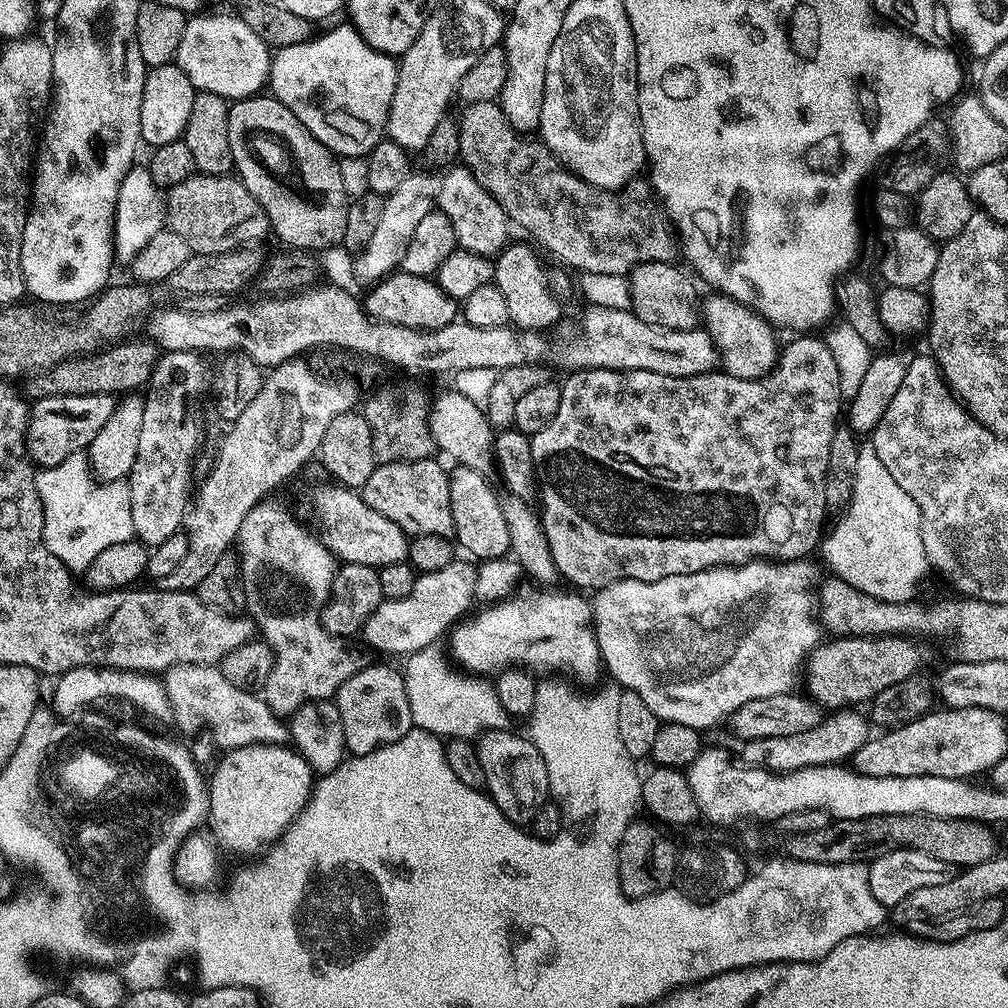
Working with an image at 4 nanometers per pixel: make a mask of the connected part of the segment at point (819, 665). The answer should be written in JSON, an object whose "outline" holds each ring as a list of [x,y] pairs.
{"outline":[[[845,636],[843,638],[829,639],[829,644],[817,643],[806,656],[806,663],[802,668],[802,680],[808,687],[807,695],[821,709],[824,710],[844,710],[849,706],[860,706],[860,703],[871,702],[875,696],[882,694],[886,686],[894,686],[894,682],[900,682],[907,676],[913,675],[917,671],[916,663],[920,656],[916,653],[916,648],[909,639],[900,636],[879,636],[871,638],[868,636]]]}

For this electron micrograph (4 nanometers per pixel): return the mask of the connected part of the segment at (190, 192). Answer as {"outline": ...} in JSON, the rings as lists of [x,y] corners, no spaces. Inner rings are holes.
{"outline":[[[193,174],[166,192],[166,224],[178,238],[183,238],[192,254],[226,254],[236,248],[255,245],[264,235],[269,235],[268,219],[258,206],[254,194],[235,175],[206,176]]]}

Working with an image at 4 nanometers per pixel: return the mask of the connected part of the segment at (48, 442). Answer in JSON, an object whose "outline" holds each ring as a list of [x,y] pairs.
{"outline":[[[106,394],[89,396],[41,396],[31,405],[28,413],[28,429],[24,435],[24,445],[28,448],[28,459],[40,468],[53,468],[70,454],[84,452],[88,445],[106,426],[106,418],[115,408],[113,397]]]}

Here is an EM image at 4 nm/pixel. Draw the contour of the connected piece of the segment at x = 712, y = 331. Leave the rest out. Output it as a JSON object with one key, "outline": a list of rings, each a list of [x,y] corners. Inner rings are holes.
{"outline":[[[727,298],[718,301],[716,308],[703,314],[702,324],[711,337],[718,364],[734,378],[760,378],[776,365],[778,344],[773,329],[751,308],[738,307],[736,301]],[[736,310],[736,316],[732,311]]]}

